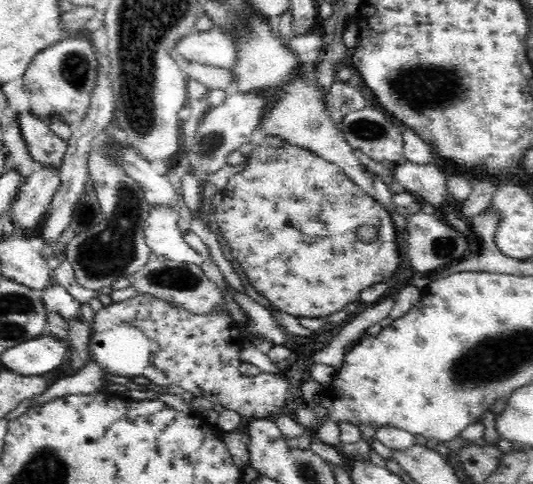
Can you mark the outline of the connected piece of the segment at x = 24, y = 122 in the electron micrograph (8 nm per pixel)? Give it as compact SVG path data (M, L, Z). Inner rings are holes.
M31 110L16 114L18 127L28 153L45 166L59 168L68 148L68 141L59 137L49 128L49 124Z

